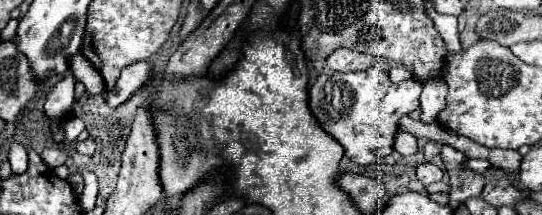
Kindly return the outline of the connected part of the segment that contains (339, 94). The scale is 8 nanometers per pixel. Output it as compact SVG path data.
M380 68L348 74L324 70L310 88L310 110L322 128L344 146L344 156L366 166L380 162L392 152L398 120L420 106L420 92L422 84L418 80L410 78L394 84Z

